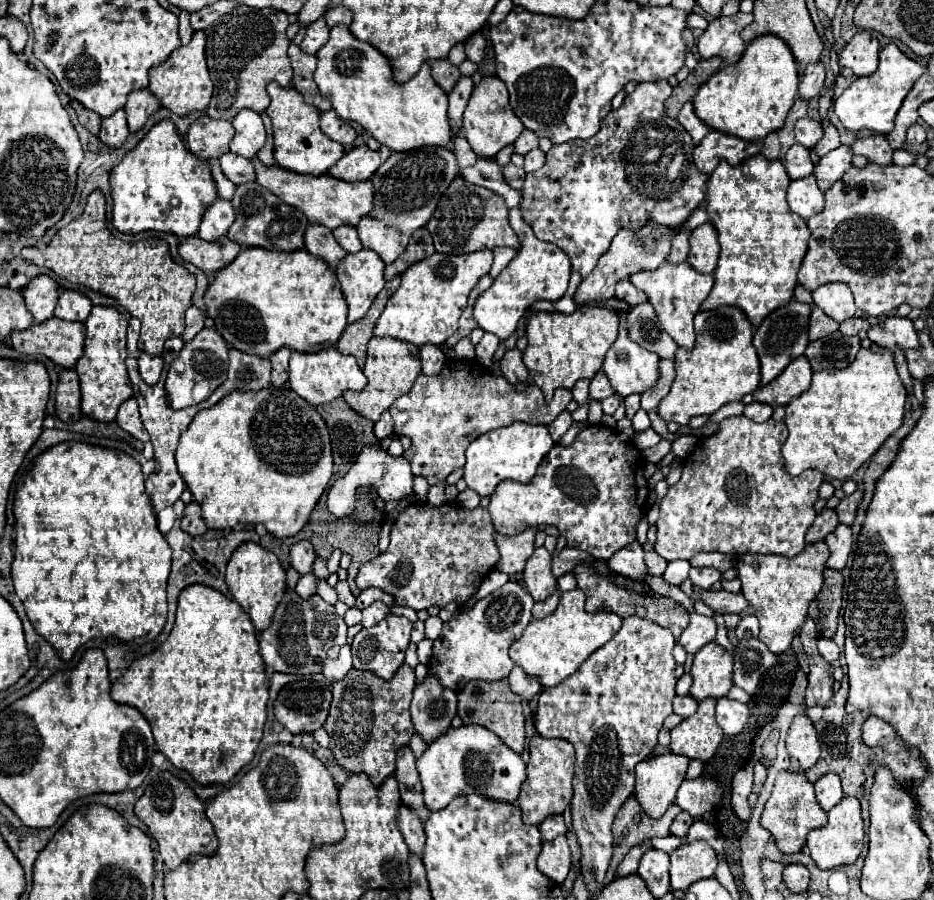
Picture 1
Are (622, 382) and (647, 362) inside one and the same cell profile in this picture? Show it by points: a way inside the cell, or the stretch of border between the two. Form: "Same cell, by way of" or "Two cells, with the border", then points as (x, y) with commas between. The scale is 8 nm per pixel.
Same cell, by way of (632, 370)

